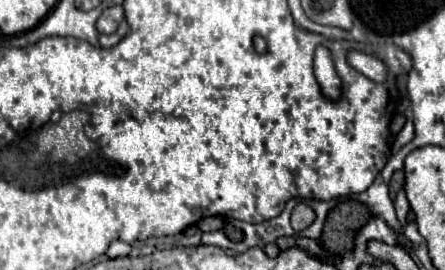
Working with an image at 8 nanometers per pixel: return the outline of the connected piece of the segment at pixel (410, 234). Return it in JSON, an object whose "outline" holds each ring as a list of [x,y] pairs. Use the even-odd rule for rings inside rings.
{"outline":[[[410,222],[402,229],[402,234],[405,239],[412,244],[420,244],[424,242],[423,237],[418,232],[417,226],[415,223]]]}

